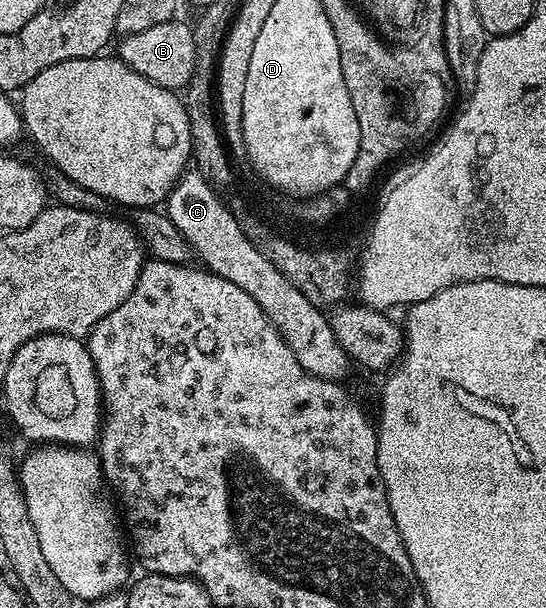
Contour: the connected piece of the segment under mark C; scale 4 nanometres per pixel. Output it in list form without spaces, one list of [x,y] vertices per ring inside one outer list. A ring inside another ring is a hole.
[[[195,171],[185,172],[176,180],[176,186],[168,193],[166,212],[174,227],[186,235],[193,254],[200,257],[199,264],[209,273],[225,277],[234,287],[242,287],[258,307],[268,316],[272,326],[282,335],[290,351],[306,372],[325,381],[345,380],[350,359],[346,351],[334,339],[332,324],[328,322],[325,310],[319,304],[311,302],[307,295],[290,283],[274,264],[270,263],[246,239],[245,232],[239,227],[239,221],[232,209],[224,206],[224,201],[215,188],[208,184],[202,174]]]

